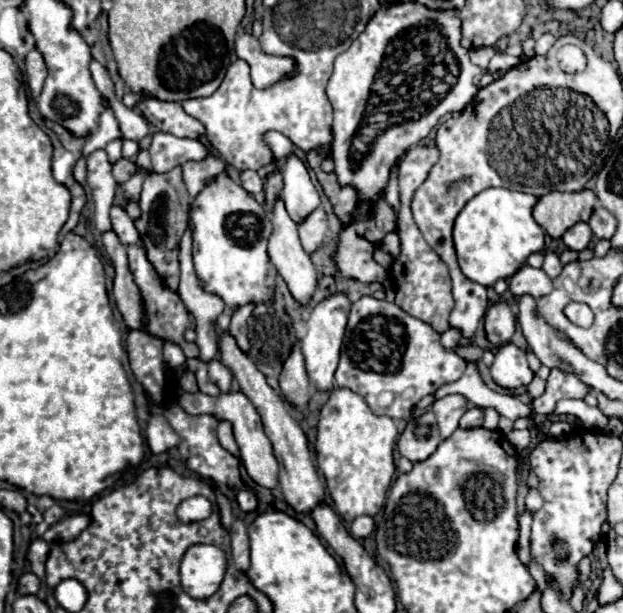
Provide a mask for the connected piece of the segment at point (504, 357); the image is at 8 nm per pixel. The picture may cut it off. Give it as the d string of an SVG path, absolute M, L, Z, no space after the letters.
M514 344L500 346L492 362L492 378L502 388L528 386L534 378L534 372L526 362L526 352Z

